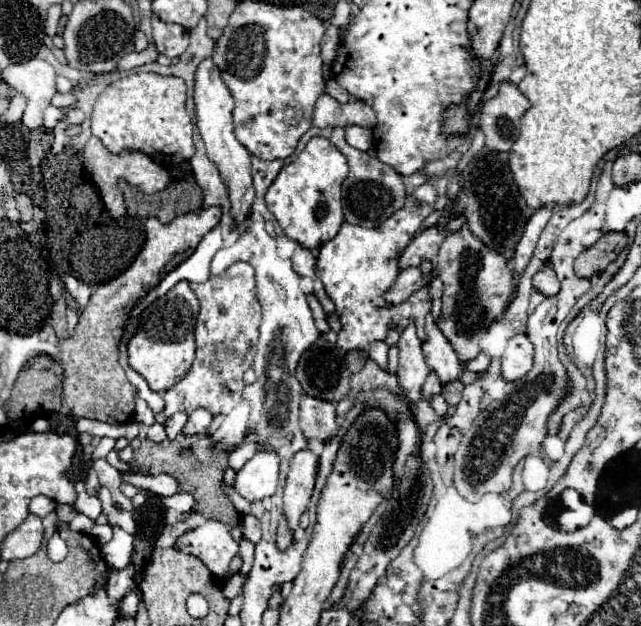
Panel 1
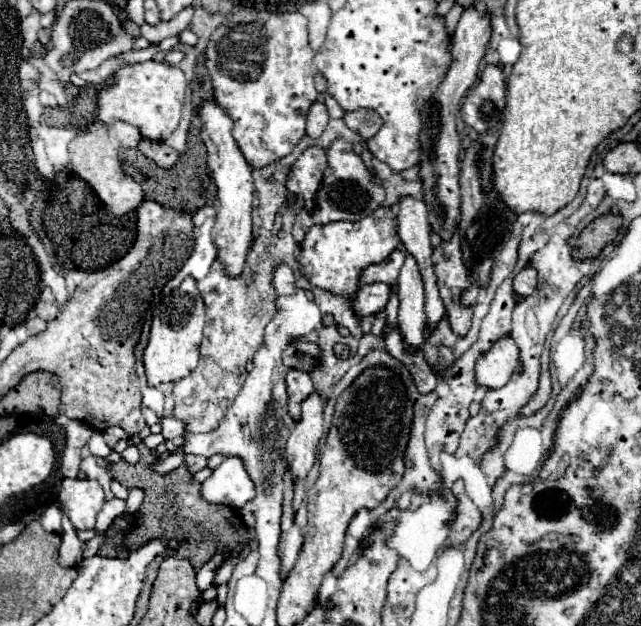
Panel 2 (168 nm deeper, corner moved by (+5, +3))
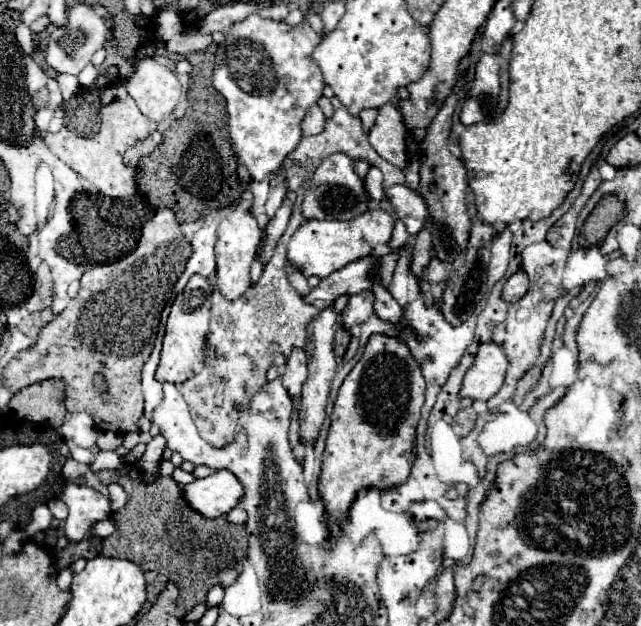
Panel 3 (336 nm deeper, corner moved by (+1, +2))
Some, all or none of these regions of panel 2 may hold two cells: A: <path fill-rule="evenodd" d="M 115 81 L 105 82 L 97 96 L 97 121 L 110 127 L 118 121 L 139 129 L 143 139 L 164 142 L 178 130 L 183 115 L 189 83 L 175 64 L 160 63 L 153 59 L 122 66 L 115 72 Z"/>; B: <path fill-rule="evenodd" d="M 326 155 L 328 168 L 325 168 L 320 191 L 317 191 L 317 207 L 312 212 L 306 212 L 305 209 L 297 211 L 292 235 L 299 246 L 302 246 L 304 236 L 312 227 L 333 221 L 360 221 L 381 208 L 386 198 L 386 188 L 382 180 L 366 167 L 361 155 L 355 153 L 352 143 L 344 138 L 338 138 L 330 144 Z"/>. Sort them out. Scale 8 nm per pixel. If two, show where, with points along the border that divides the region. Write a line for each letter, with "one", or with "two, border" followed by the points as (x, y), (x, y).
A: one
B: one

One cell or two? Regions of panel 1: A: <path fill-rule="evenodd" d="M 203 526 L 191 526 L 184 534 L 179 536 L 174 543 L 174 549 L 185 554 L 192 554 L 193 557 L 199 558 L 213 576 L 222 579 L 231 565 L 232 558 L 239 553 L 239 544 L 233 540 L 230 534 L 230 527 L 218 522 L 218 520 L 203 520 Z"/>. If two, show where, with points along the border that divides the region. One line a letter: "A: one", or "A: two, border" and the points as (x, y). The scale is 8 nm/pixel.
A: one

